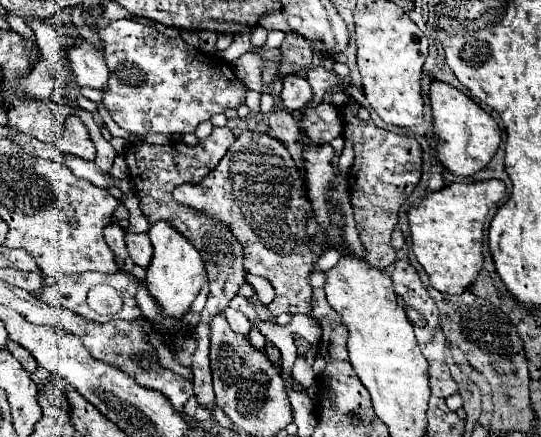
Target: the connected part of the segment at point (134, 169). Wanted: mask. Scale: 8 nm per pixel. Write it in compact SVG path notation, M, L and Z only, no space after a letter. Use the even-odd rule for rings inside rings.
M214 127L212 135L202 139L196 147L188 147L184 143L172 141L166 145L148 145L148 143L128 145L124 151L130 179L142 199L142 211L148 217L148 221L150 223L168 221L170 225L174 225L184 237L190 239L190 243L200 251L200 255L206 263L210 295L208 295L206 307L202 311L202 319L196 327L198 349L192 357L192 373L194 373L192 383L194 383L194 393L196 393L198 405L210 413L212 413L212 407L216 405L216 397L214 397L214 389L212 389L212 371L210 371L210 359L208 359L208 337L210 337L208 323L210 323L210 317L214 317L214 313L220 313L228 307L228 301L238 293L238 287L246 281L246 271L242 265L242 247L232 237L230 229L226 229L220 221L214 221L212 217L206 217L204 213L198 213L192 207L176 203L172 199L172 189L186 183L186 181L198 181L198 177L204 177L206 173L210 173L220 163L220 159L228 153L228 149L234 141L236 141L236 137L228 127Z

